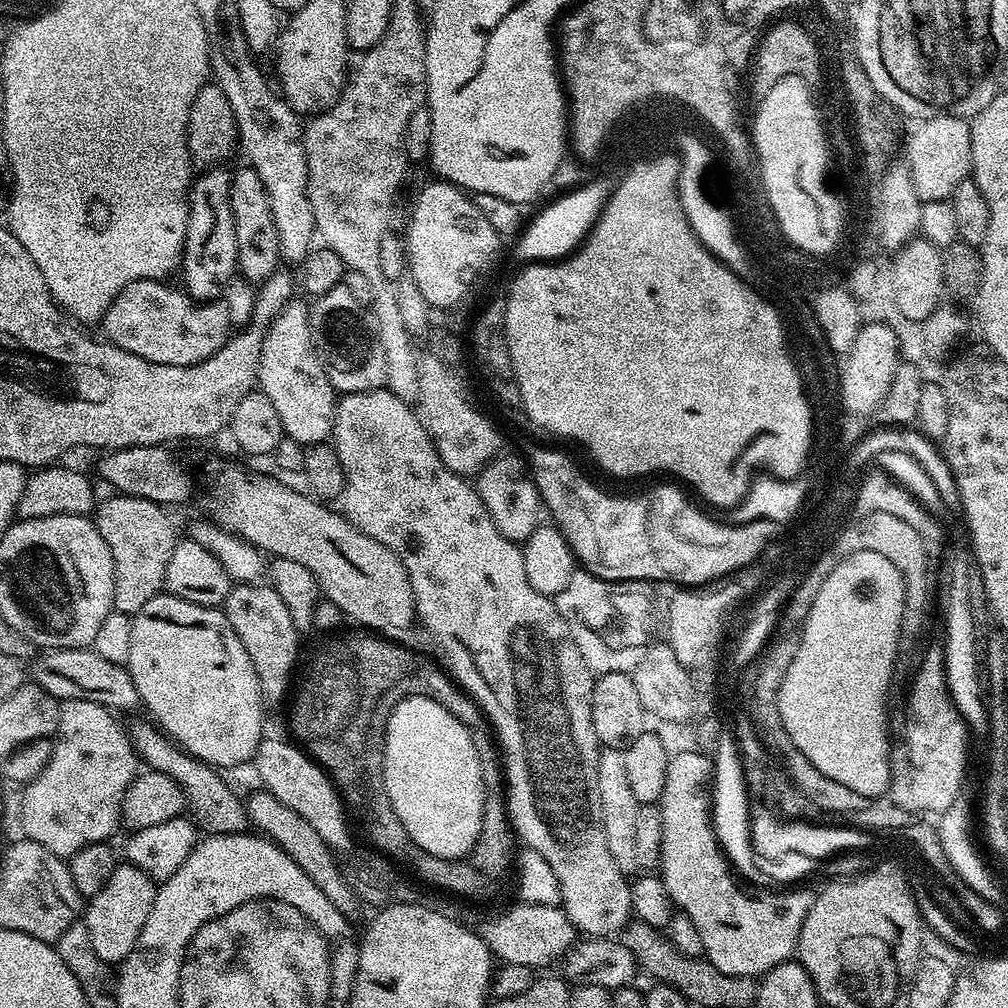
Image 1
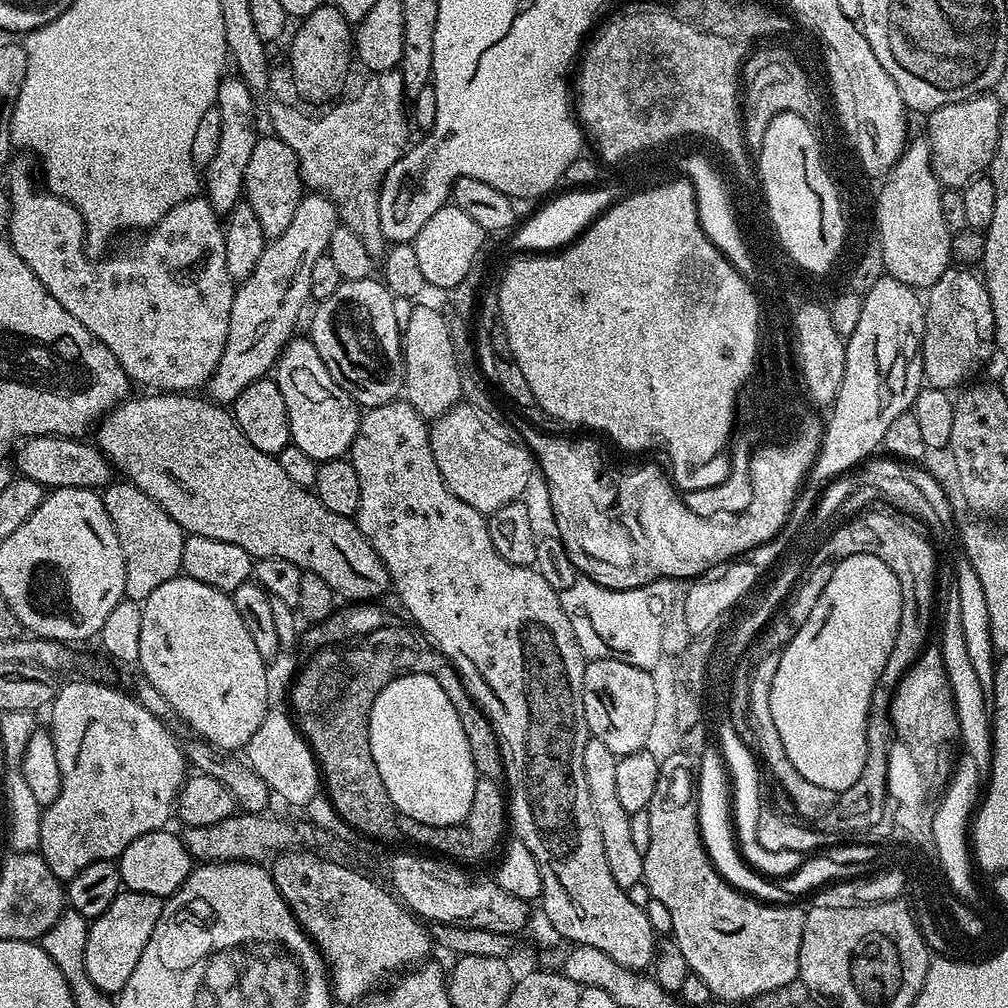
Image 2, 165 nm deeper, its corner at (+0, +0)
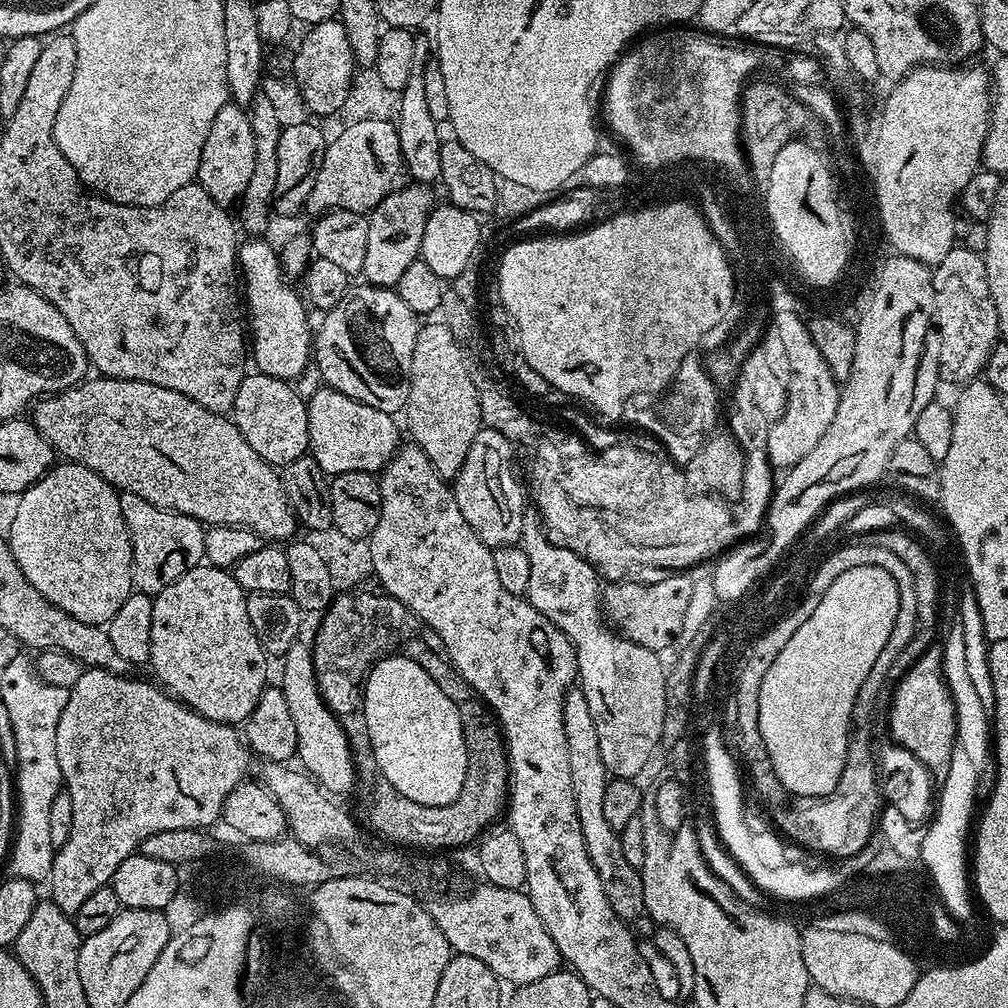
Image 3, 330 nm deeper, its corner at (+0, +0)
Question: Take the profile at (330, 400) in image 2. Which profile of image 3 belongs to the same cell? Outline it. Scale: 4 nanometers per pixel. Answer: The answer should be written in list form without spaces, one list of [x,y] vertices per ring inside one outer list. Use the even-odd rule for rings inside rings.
[[[320,386],[312,397],[310,395],[307,397],[306,403],[308,405],[308,452],[330,478],[347,472],[379,473],[391,460],[401,443],[400,432],[392,421],[395,419],[391,412],[374,410],[374,406],[366,406],[327,386]]]

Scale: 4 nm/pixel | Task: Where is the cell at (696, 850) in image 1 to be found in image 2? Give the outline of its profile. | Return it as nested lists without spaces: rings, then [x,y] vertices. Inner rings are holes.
[[[684,750],[672,752],[660,760],[658,786],[654,789],[654,798],[650,798],[647,811],[650,846],[643,852],[643,883],[648,884],[647,895],[670,910],[670,936],[688,963],[689,973],[702,978],[702,982],[706,982],[706,990],[710,990],[717,1001],[752,1002],[767,991],[777,990],[799,977],[804,908],[753,899],[733,888],[716,872],[699,832],[697,767],[697,761]]]

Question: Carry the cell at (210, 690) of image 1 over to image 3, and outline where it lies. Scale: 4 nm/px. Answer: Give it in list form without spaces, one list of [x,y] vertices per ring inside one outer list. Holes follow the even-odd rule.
[[[201,562],[195,568],[191,568],[186,574],[179,576],[174,582],[170,582],[170,586],[166,586],[161,592],[155,593],[152,602],[154,606],[154,619],[150,621],[150,668],[156,671],[157,678],[155,677],[155,679],[171,695],[175,696],[181,704],[187,704],[199,716],[205,716],[206,719],[213,720],[219,724],[243,725],[247,721],[250,713],[254,710],[254,706],[258,706],[258,698],[262,695],[266,685],[269,683],[268,663],[270,663],[270,660],[254,634],[254,626],[250,626],[250,614],[246,614],[247,601],[248,598],[242,590],[242,586],[238,586],[238,582],[232,577],[229,569],[213,568],[211,564]]]

